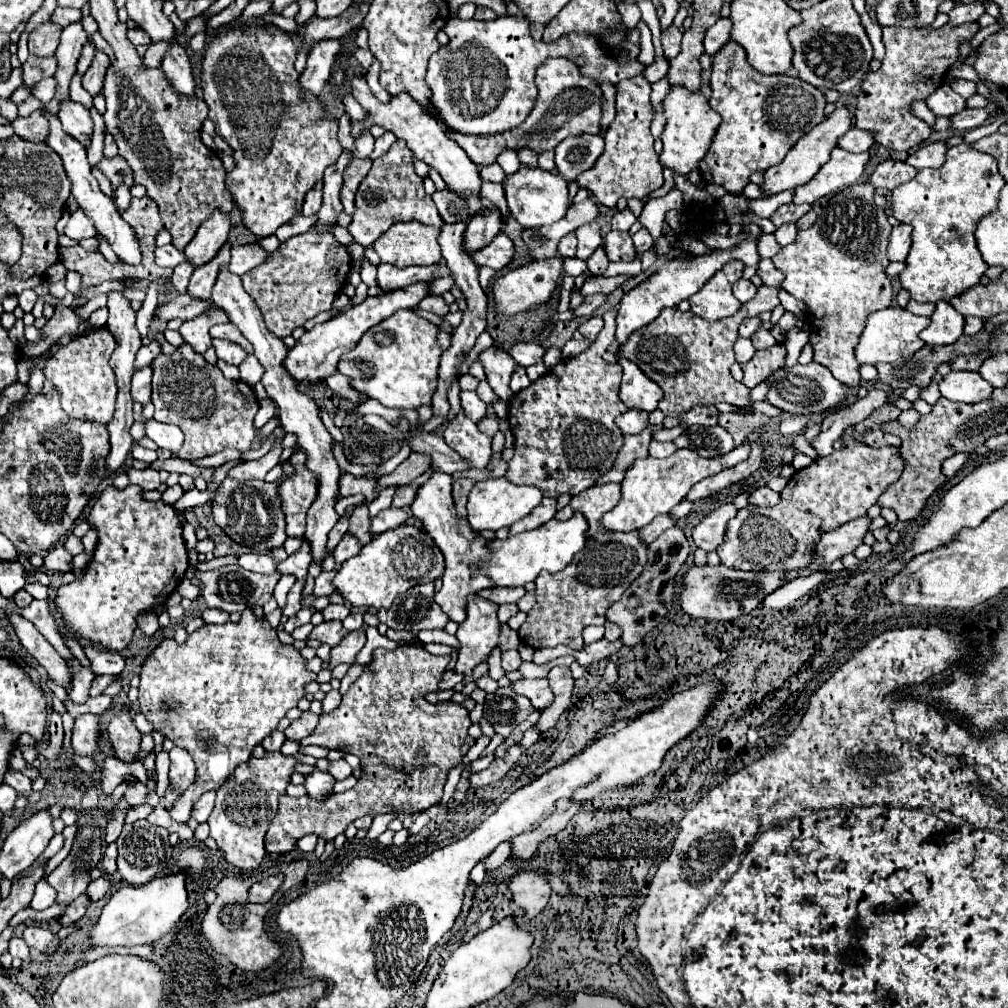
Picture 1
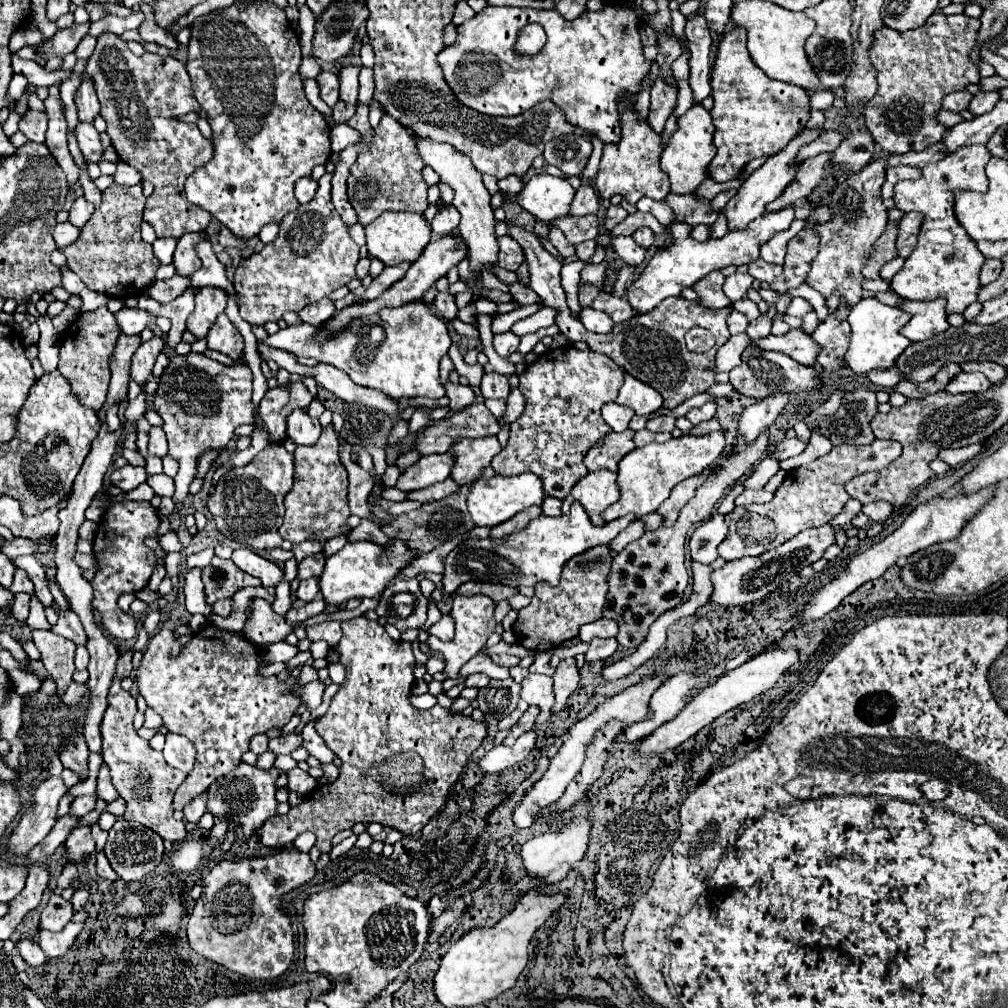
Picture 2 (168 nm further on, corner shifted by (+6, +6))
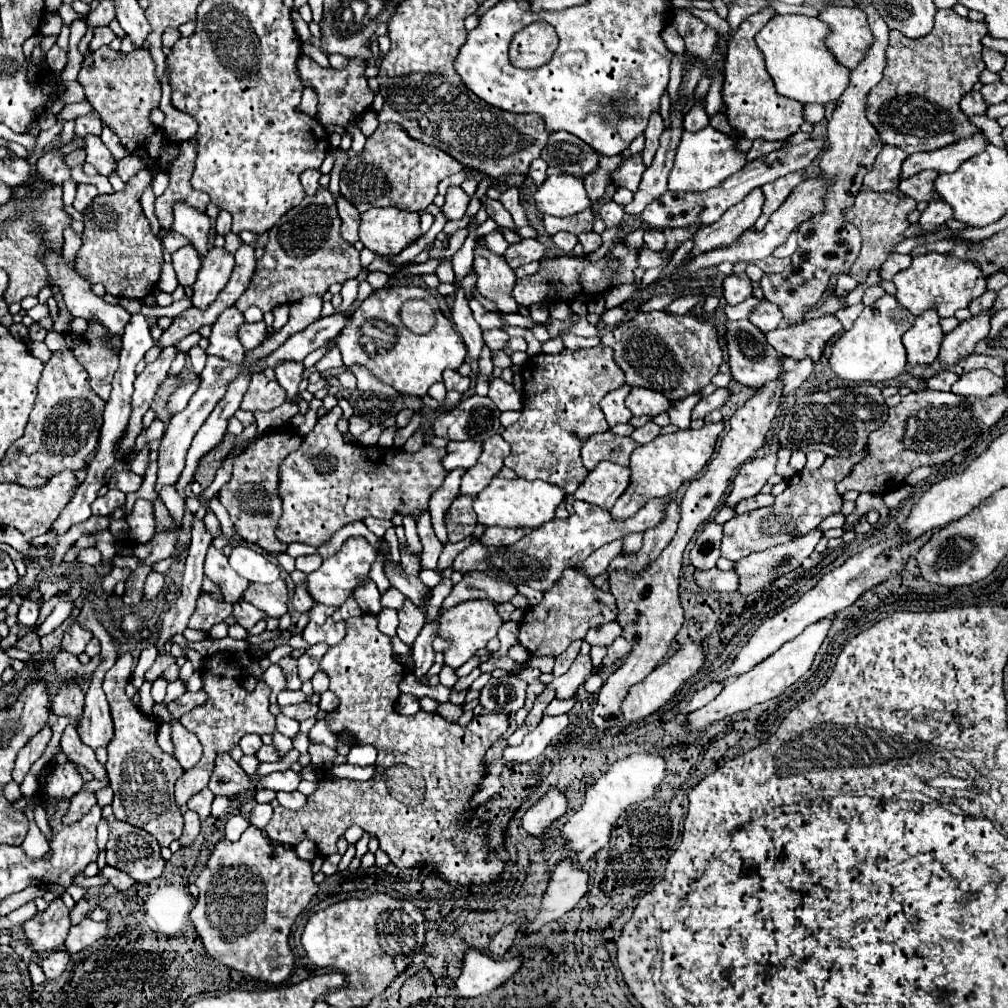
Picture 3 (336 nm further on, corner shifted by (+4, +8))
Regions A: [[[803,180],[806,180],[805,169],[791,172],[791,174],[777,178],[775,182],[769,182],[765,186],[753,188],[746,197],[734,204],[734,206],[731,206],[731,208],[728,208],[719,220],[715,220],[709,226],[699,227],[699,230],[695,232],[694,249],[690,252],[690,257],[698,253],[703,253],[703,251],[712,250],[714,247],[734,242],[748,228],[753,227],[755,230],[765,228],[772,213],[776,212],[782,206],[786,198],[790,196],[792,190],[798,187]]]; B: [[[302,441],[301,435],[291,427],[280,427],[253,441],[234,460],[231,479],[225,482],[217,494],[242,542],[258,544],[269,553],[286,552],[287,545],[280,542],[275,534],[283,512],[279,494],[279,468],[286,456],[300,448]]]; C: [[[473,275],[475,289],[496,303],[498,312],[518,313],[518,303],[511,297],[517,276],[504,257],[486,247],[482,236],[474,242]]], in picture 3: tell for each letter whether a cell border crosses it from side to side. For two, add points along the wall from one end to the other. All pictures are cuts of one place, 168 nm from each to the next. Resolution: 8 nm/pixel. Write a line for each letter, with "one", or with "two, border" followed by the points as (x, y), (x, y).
A: two, border (761, 187), (764, 202), (753, 226)
B: one
C: one

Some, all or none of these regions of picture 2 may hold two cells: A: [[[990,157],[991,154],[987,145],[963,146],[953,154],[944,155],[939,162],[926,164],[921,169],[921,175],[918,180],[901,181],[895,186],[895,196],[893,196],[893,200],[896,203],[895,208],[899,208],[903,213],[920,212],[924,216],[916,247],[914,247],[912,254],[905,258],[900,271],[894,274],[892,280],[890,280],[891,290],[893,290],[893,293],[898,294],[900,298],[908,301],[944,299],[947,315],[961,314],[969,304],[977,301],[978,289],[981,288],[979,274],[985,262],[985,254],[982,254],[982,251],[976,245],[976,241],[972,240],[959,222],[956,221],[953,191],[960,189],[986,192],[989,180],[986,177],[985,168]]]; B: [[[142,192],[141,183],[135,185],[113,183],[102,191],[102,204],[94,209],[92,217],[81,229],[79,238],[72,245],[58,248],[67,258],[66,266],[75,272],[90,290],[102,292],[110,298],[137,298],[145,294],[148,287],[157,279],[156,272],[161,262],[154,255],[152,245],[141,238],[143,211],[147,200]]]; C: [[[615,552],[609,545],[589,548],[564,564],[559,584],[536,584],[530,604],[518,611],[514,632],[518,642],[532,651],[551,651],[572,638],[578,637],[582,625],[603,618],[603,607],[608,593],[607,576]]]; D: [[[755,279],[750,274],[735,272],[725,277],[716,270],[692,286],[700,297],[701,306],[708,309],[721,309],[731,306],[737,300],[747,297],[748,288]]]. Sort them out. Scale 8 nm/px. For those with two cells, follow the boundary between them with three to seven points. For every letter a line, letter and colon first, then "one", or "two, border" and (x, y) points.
A: one
B: one
C: one
D: two, border (725, 277), (721, 289), (732, 303)

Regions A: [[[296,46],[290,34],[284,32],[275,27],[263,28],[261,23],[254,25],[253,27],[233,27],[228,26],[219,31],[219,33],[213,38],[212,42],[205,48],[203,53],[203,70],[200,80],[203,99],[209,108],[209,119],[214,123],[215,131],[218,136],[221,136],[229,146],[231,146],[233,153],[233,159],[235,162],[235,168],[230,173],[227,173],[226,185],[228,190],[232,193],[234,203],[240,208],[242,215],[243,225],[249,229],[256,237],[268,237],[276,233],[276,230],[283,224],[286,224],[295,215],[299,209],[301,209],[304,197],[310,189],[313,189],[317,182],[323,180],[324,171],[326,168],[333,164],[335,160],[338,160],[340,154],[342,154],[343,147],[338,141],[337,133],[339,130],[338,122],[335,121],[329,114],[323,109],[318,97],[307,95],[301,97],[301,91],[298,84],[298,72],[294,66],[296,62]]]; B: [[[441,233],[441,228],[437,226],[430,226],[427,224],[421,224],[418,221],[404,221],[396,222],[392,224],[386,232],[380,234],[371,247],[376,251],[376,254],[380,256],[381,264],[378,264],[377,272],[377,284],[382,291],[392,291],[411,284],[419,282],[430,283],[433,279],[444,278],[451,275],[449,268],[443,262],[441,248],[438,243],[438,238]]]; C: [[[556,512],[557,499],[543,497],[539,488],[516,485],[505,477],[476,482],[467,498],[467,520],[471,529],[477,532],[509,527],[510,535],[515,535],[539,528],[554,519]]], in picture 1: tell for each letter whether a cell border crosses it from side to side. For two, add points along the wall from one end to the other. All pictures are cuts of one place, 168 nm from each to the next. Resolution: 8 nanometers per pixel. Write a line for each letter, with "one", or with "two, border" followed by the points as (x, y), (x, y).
A: one
B: two, border (442, 261), (433, 264), (413, 264), (405, 268), (398, 268), (386, 262), (382, 263)
C: two, border (543, 497), (528, 513), (508, 526)

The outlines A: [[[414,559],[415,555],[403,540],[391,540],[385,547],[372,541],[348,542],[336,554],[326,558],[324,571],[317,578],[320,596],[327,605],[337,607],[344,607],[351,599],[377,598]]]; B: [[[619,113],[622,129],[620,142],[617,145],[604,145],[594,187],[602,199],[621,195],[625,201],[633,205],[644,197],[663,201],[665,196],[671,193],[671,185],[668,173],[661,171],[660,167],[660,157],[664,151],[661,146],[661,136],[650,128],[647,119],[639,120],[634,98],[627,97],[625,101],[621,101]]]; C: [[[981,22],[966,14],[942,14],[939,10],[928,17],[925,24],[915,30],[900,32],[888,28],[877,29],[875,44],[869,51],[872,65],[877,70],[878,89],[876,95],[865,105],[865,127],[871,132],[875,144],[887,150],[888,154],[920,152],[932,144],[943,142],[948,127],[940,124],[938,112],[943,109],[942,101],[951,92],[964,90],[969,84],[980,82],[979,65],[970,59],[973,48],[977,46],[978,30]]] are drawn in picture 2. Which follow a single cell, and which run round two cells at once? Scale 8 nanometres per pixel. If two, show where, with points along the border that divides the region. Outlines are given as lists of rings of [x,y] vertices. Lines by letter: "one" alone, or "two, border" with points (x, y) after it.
A: one
B: one
C: one

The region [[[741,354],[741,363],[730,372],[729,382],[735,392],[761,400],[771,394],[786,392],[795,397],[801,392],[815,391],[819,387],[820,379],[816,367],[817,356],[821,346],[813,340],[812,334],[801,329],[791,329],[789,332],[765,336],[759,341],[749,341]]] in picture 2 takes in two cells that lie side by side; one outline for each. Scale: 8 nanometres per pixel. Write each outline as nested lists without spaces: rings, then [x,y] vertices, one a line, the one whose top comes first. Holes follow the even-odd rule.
[[[791,329],[789,332],[765,336],[757,341],[757,347],[765,351],[778,351],[787,354],[797,364],[804,367],[818,367],[817,356],[820,354],[821,346],[813,340],[812,334],[801,329]]]
[[[749,341],[744,352],[741,354],[741,363],[736,365],[730,372],[729,382],[734,386],[735,392],[761,400],[771,394],[786,392],[795,397],[801,392],[815,391],[819,387],[819,373],[815,367],[804,367],[803,364],[797,364],[795,360],[788,357],[787,354],[781,354],[778,351],[765,351],[757,347],[757,341]]]

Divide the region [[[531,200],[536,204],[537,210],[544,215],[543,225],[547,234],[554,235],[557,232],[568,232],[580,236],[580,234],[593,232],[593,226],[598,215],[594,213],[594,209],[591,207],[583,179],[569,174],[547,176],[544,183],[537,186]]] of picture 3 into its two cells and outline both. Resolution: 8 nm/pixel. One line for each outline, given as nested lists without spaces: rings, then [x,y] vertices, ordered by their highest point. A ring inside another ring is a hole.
[[[569,174],[547,176],[531,198],[543,215],[566,217],[591,207],[583,179]]]
[[[592,207],[586,208],[583,212],[573,214],[573,216],[557,217],[544,215],[543,225],[545,231],[549,235],[557,234],[557,232],[568,232],[576,236],[593,232],[596,215]]]

